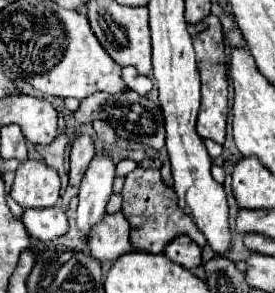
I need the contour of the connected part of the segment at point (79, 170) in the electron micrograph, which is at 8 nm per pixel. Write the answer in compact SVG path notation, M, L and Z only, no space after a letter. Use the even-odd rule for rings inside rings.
M78 135L72 143L72 151L70 151L70 183L72 185L80 185L92 157L94 157L96 145L92 141L90 135Z

